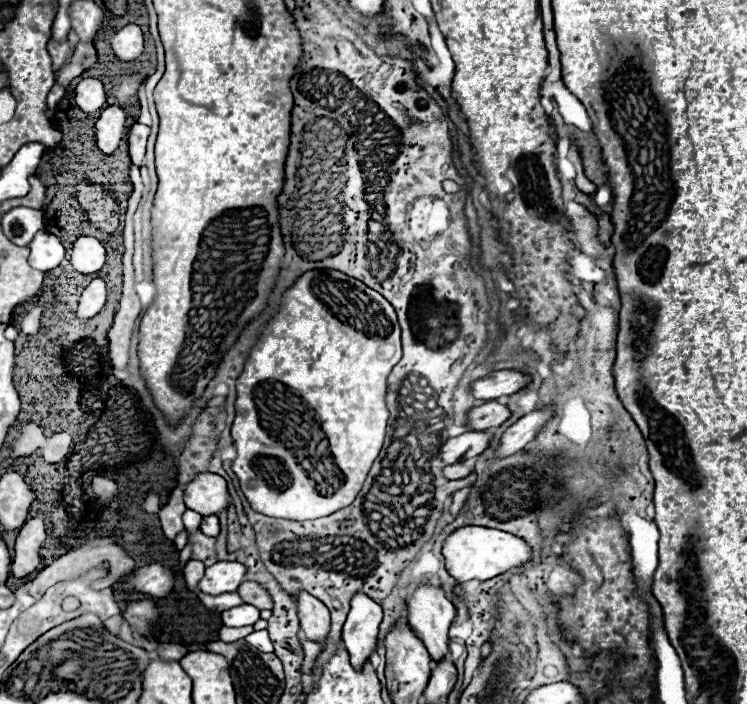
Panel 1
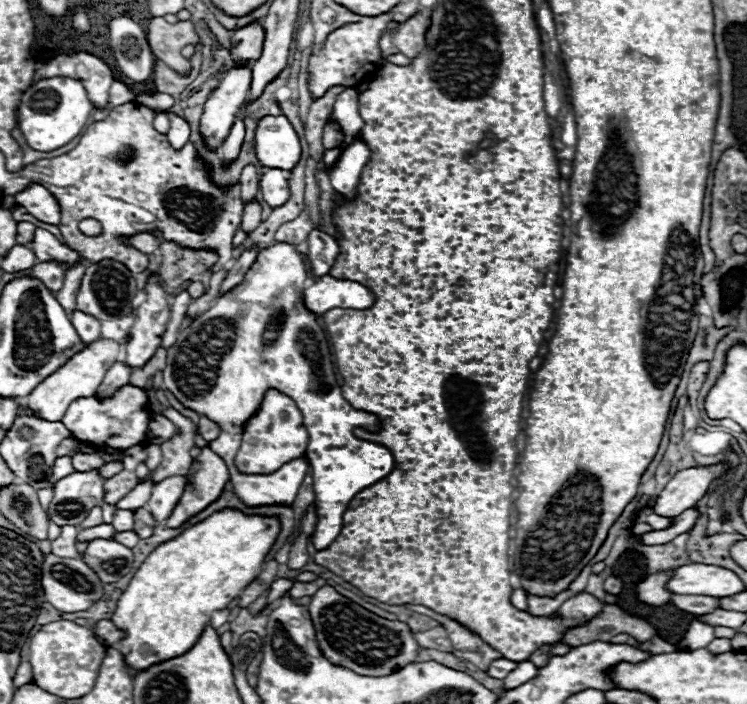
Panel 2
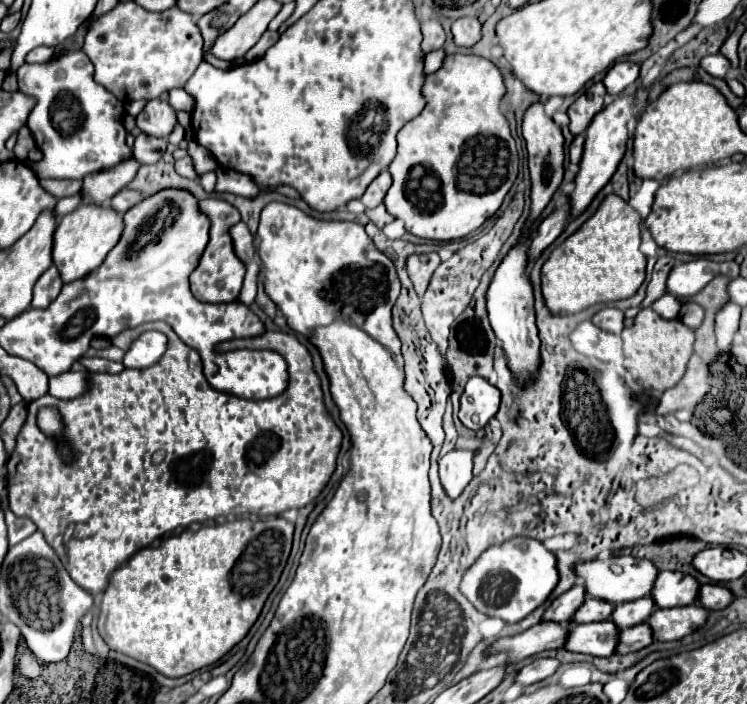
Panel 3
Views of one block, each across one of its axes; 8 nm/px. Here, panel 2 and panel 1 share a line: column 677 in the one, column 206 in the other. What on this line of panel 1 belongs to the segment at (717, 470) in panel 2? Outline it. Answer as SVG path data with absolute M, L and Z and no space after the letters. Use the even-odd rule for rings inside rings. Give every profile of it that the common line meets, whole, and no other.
M206 472L198 474L186 488L184 494L186 506L202 516L218 514L220 510L226 510L230 506L230 494L228 484L222 476Z

